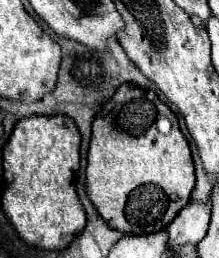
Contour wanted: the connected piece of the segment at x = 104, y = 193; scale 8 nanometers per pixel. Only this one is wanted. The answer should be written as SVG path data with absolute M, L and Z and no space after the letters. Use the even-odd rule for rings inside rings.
M122 85L112 99L108 99L100 113L92 123L92 141L88 149L88 167L86 167L86 191L96 205L98 213L104 221L122 233L156 233L164 229L178 211L190 201L190 193L196 185L194 177L194 161L190 153L190 145L178 127L176 115L170 111L166 103L158 99L152 89L142 89L136 85ZM160 117L170 119L170 133L160 133L156 121Z

